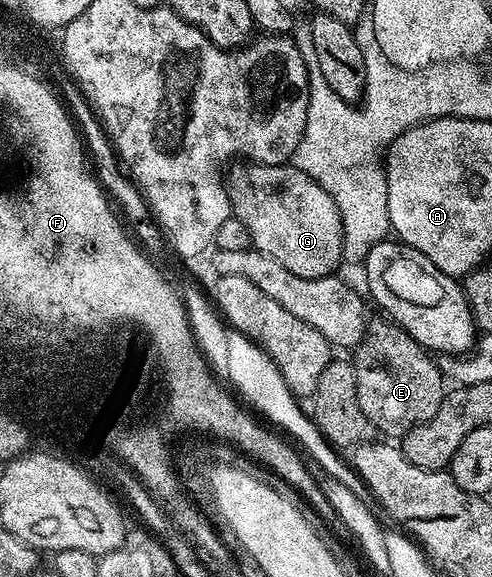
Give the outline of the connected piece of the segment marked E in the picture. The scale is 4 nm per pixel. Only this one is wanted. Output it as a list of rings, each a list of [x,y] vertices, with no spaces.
[[[374,322],[362,342],[352,350],[352,361],[356,372],[356,396],[360,399],[360,408],[364,408],[364,416],[372,420],[372,424],[379,432],[383,435],[401,436],[416,424],[436,416],[436,408],[440,408],[444,397],[444,389],[442,390],[444,375],[439,363],[430,359],[433,358],[431,351],[421,346],[401,326],[386,322],[376,324]]]

